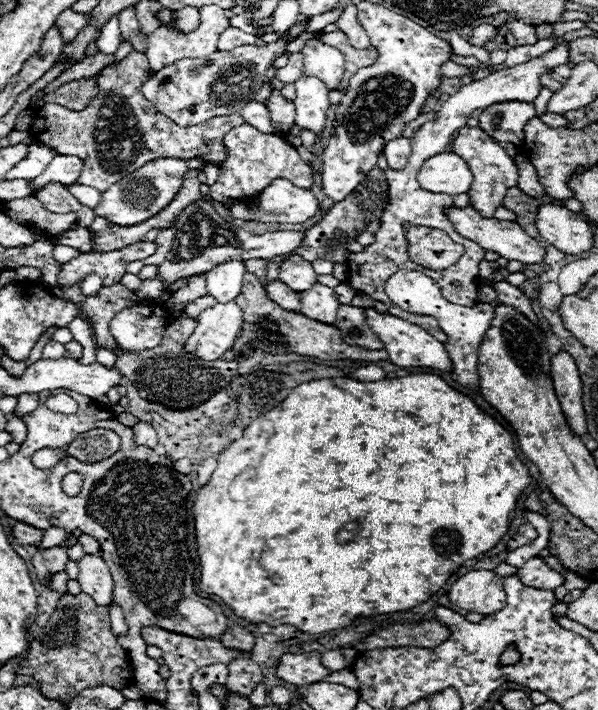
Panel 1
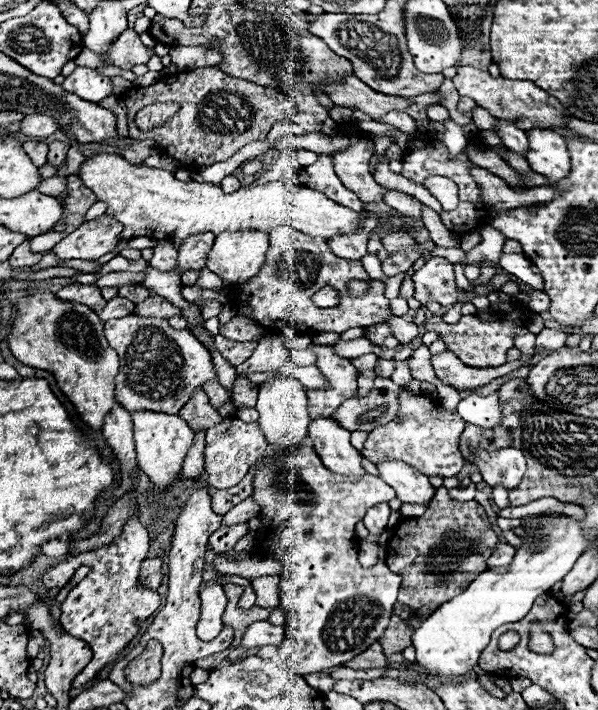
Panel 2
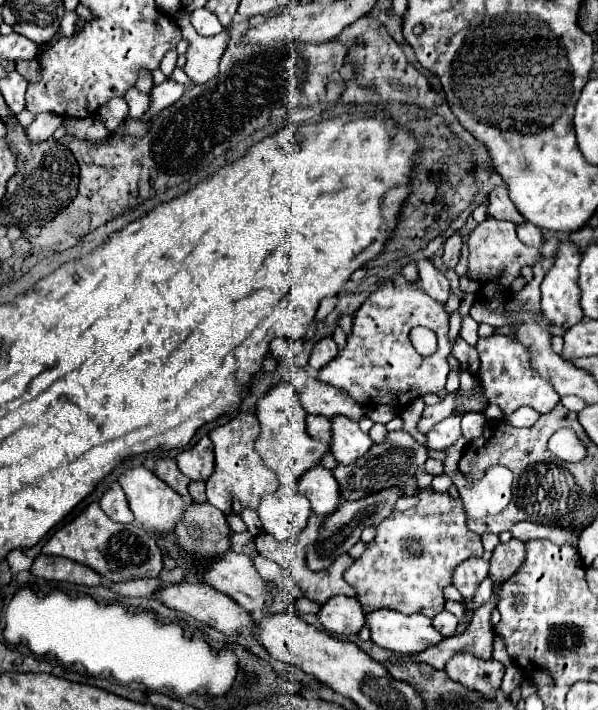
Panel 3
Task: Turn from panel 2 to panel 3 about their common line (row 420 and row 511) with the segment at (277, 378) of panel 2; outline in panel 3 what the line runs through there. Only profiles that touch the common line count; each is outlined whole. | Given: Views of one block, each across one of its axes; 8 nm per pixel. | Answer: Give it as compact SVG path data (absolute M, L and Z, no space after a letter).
M274 492L264 496L258 508L262 528L276 540L286 542L296 538L308 524L310 502L302 494Z

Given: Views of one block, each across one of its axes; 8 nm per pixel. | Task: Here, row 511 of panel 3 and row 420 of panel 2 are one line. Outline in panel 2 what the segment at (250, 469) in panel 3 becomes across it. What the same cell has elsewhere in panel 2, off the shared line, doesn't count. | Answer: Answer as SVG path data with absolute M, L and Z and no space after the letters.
M222 418L216 426L206 430L206 450L204 450L204 468L210 476L210 486L224 490L244 478L248 468L260 458L268 442L260 432L258 422L242 422L238 418Z

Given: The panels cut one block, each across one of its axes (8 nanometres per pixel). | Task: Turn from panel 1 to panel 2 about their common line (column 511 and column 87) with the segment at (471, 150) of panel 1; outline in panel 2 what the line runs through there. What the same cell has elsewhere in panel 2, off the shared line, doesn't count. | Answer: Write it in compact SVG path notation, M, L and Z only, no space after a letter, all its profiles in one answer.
M108 152L88 156L80 164L80 180L96 194L98 202L108 204L106 214L124 226L120 240L130 240L136 236L146 236L150 240L172 240L206 230L220 234L228 228L260 228L270 232L280 224L294 226L312 236L332 238L340 232L354 232L360 226L358 214L328 200L322 192L280 180L224 194L218 186L200 184L194 180L182 182L170 170L150 168L144 162L130 164L122 156Z

